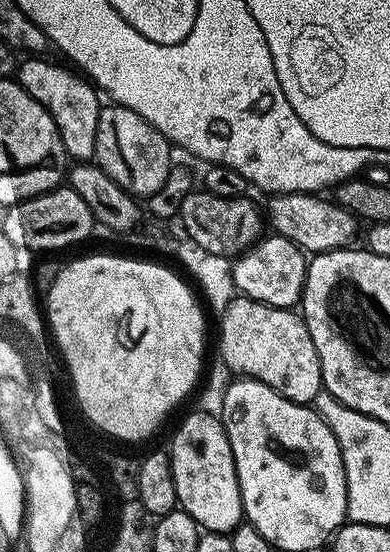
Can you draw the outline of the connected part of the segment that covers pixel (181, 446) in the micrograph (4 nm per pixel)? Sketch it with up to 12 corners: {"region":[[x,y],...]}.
{"region":[[195,411],[172,437],[179,508],[201,530],[245,520],[224,422]]}

